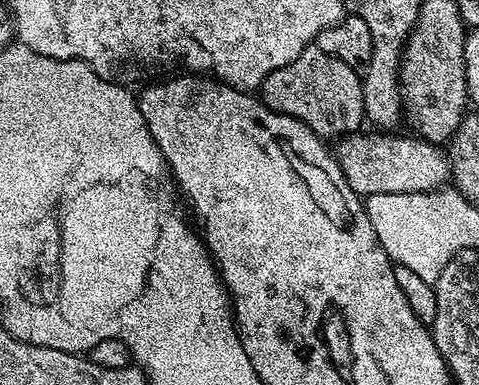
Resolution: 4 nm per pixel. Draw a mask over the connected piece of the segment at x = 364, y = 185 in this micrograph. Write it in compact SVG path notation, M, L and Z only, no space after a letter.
M347 132L333 146L335 160L338 162L349 188L360 196L372 194L404 194L410 190L436 190L442 187L449 178L449 159L434 142L425 142L418 137L402 138L399 132L375 132L379 134L363 134L364 132Z

